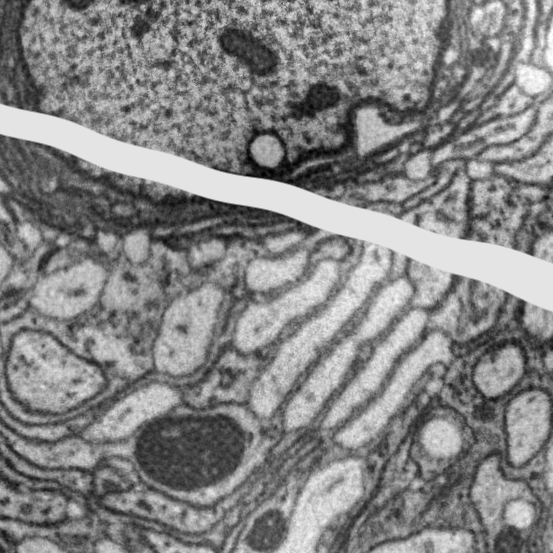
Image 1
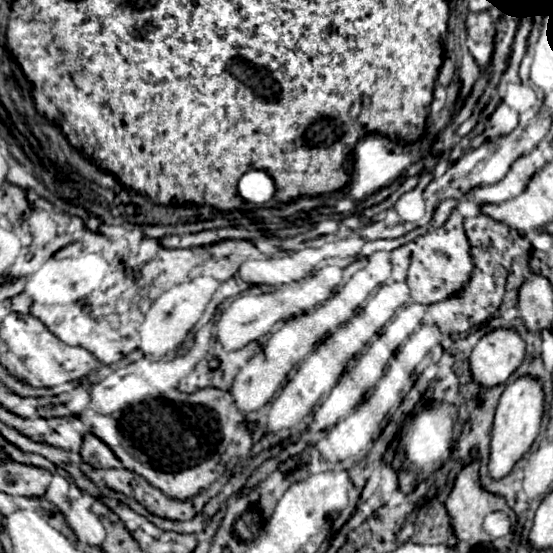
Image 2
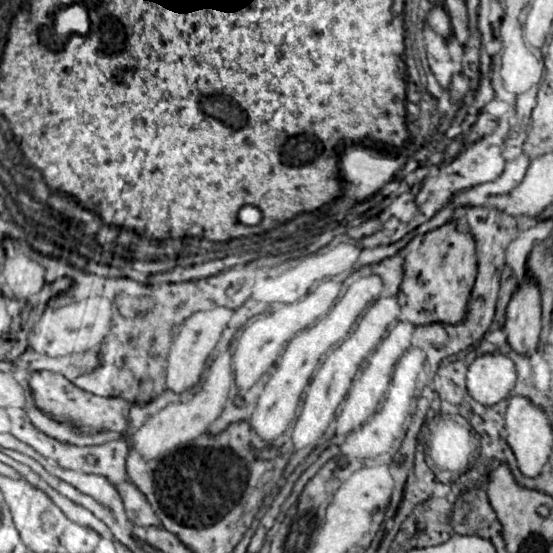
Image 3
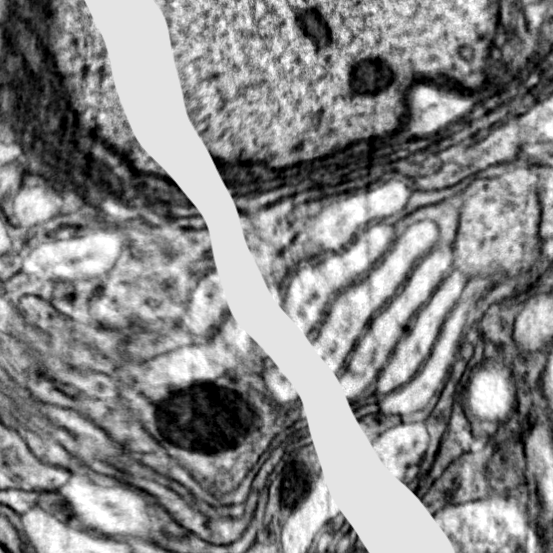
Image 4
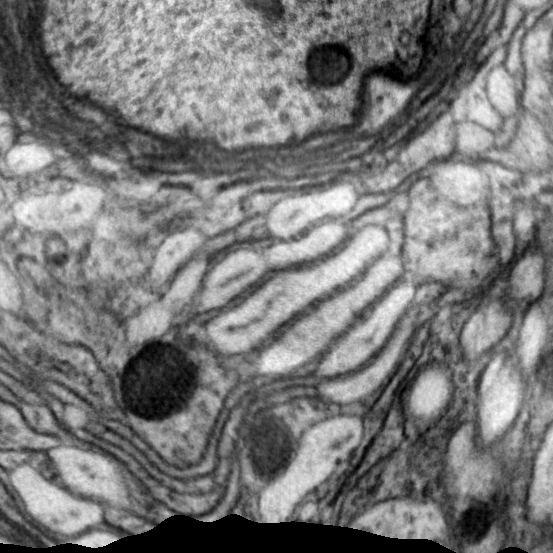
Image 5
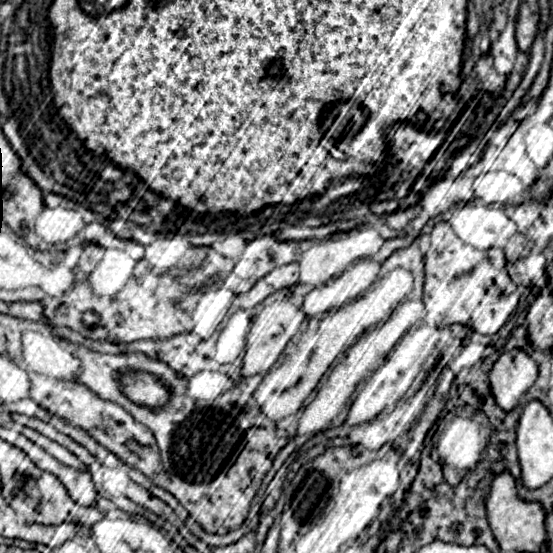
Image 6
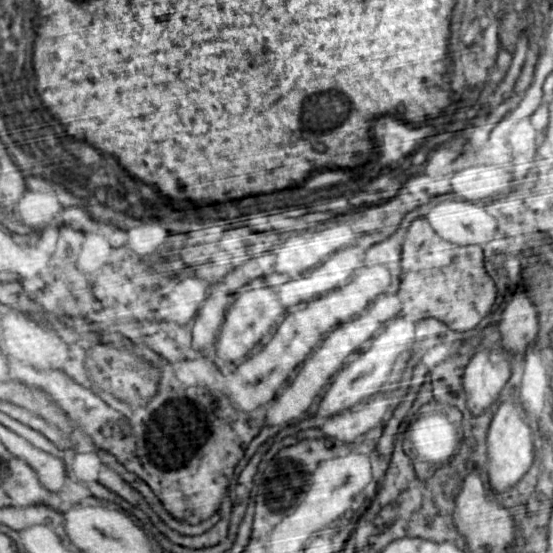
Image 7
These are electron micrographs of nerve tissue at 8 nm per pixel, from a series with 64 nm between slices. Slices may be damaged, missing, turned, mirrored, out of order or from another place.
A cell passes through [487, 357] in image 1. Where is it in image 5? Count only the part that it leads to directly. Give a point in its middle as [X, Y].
[488, 325]

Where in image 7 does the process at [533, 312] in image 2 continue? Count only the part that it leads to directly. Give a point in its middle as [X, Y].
[518, 328]

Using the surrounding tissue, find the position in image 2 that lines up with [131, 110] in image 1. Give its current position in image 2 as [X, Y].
[126, 127]

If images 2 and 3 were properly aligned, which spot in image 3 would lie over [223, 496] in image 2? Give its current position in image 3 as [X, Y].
[264, 529]

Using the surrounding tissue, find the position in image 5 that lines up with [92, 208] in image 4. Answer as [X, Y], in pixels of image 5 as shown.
[81, 163]

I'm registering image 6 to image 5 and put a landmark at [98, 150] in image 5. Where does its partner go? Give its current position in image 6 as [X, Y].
[122, 216]

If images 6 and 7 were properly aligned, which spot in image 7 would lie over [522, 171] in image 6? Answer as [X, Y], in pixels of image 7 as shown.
[502, 167]

